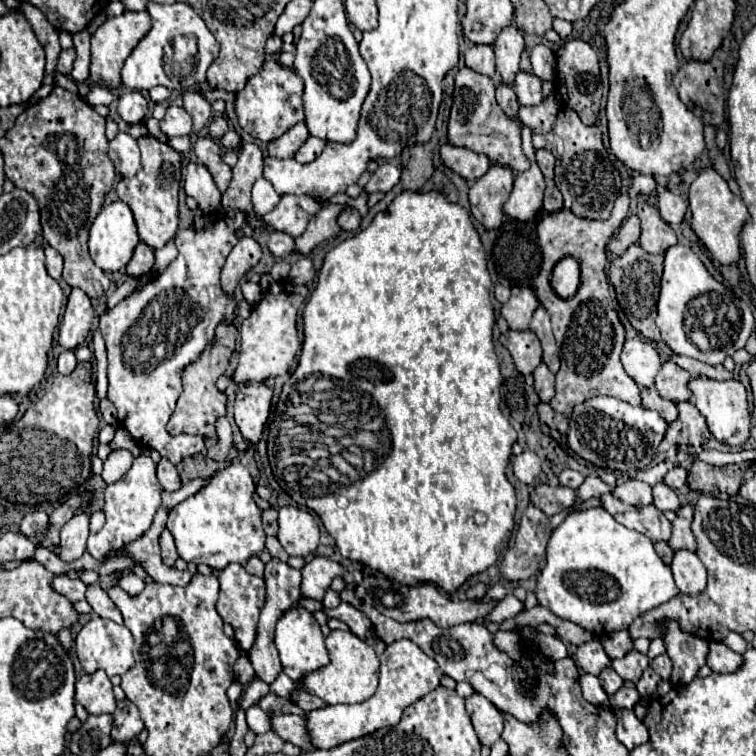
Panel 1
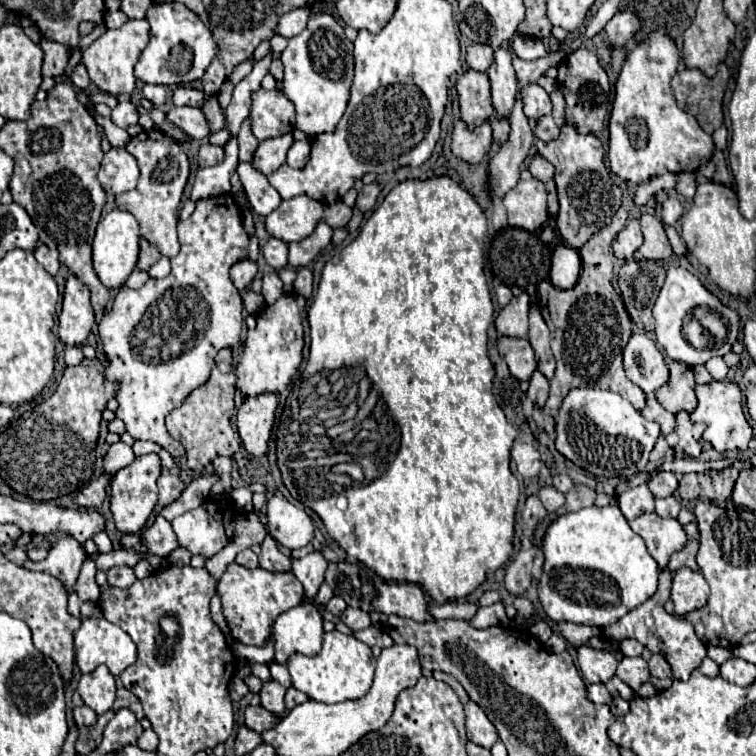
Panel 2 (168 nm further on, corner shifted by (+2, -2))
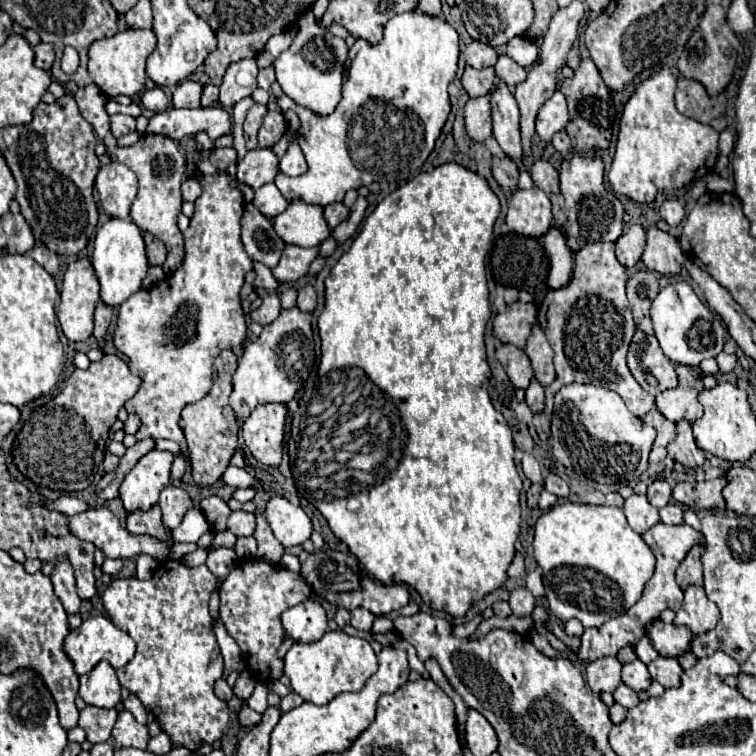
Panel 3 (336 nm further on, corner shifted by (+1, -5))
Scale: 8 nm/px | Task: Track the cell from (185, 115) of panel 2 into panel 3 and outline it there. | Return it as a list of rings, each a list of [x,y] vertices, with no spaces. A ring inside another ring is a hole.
[[[208,107],[208,109],[166,109],[164,113],[154,115],[152,131],[166,135],[174,141],[180,141],[184,135],[194,133],[208,133],[214,141],[226,133],[230,133],[230,115],[222,107]]]

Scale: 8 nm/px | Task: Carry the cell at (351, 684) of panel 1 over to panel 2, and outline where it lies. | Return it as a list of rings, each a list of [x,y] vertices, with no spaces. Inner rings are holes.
[[[339,630],[325,632],[323,648],[315,656],[291,654],[287,660],[287,668],[291,674],[291,682],[297,690],[305,692],[309,698],[325,704],[345,702],[361,698],[369,692],[375,674],[375,658],[367,644],[357,640],[355,636],[347,636]]]

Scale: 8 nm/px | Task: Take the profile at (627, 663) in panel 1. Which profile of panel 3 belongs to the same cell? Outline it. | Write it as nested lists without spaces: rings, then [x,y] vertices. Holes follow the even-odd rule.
[[[634,659],[634,661],[622,665],[622,681],[634,691],[644,691],[650,687],[652,677],[650,677],[646,665],[640,659]]]

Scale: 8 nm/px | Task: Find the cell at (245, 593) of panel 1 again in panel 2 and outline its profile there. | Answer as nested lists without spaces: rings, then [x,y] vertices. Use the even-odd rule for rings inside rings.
[[[229,564],[227,570],[223,572],[217,592],[223,602],[223,614],[227,618],[227,624],[231,628],[231,636],[237,642],[249,644],[249,646],[259,646],[263,648],[271,636],[271,626],[275,618],[293,608],[299,606],[305,598],[301,582],[295,578],[293,572],[269,572],[263,568],[243,568],[239,564]]]

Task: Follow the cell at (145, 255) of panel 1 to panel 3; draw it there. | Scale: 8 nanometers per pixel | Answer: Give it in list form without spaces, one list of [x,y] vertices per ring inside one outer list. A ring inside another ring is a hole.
[[[144,233],[144,243],[146,243],[146,257],[150,265],[162,265],[166,261],[166,247],[160,243],[154,235]]]

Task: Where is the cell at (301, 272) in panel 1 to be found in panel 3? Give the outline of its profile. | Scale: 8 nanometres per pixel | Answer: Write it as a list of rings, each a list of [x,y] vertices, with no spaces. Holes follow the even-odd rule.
[[[310,283],[298,291],[298,307],[302,311],[312,311],[316,307],[316,291]]]

